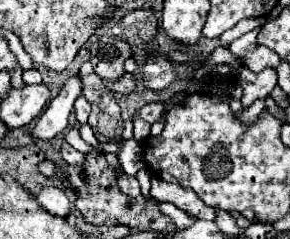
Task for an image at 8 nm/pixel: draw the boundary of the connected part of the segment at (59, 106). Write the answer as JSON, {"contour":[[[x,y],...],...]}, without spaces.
{"contour":[[[72,77],[64,89],[60,89],[60,93],[50,101],[50,105],[44,109],[44,113],[40,115],[38,123],[32,127],[30,135],[34,139],[40,141],[50,141],[56,135],[60,135],[66,127],[68,127],[68,115],[72,111],[74,101],[82,95],[82,85],[80,85],[80,77]]]}

